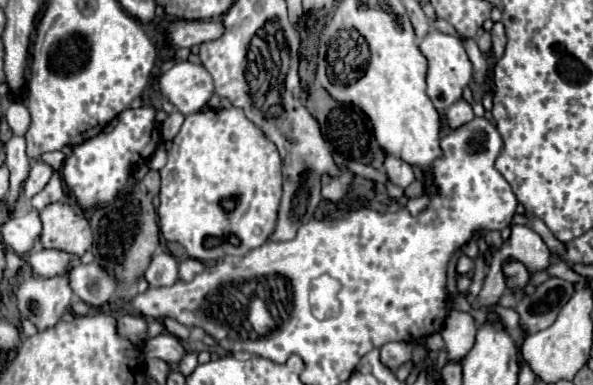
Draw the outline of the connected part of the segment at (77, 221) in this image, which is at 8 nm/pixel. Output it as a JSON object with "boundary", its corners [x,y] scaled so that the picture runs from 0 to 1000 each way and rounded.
{"boundary":[[[94,522],[78,532],[71,548],[71,610],[64,631],[74,647],[101,647],[121,662],[142,662],[155,636],[152,579],[121,532]]]}

